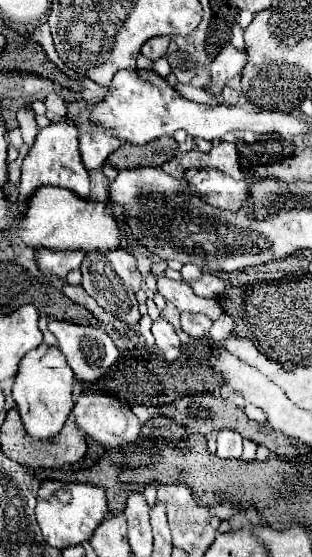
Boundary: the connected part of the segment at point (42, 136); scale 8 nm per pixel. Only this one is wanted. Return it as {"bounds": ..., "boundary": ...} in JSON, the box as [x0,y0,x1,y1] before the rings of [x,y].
{"bounds":[19,100,89,212],"boundary":[[[85,100],[67,104],[67,116],[61,122],[51,122],[49,126],[39,130],[35,144],[25,156],[23,168],[21,168],[23,174],[21,174],[21,184],[19,184],[19,204],[21,204],[19,212],[25,210],[25,200],[37,190],[37,186],[59,186],[59,188],[67,188],[79,194],[81,198],[89,196],[89,174],[79,156],[79,140],[77,140],[79,132],[75,124],[75,116],[87,108],[89,104]]]}

